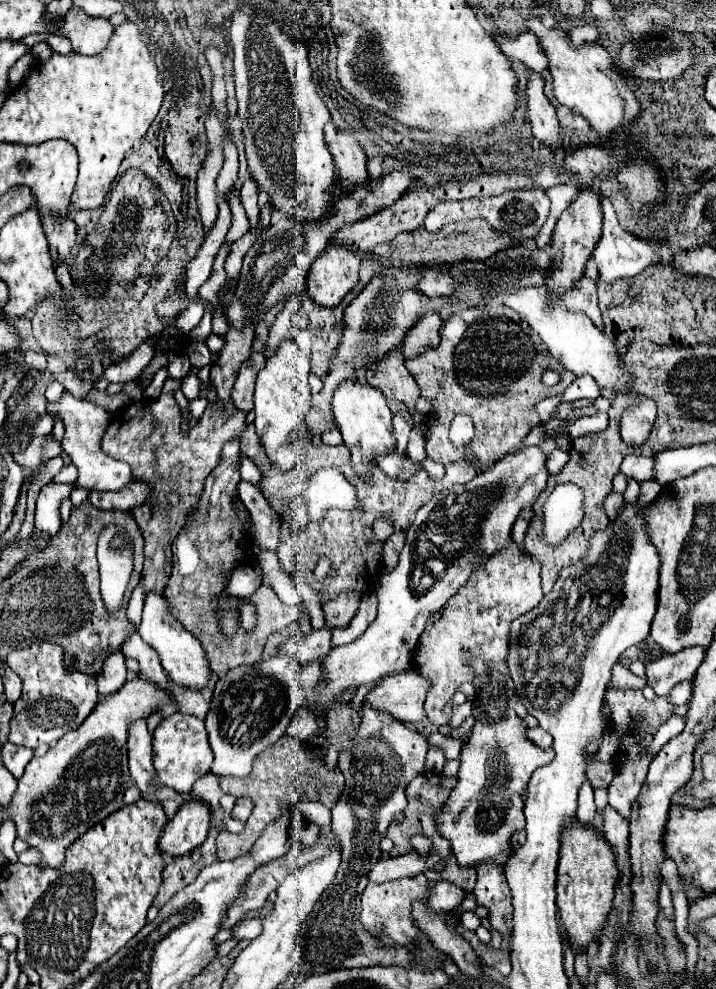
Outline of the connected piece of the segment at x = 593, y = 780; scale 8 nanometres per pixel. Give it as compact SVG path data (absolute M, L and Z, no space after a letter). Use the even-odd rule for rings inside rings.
M602 761L588 763L588 781L590 781L592 789L606 789L612 779L614 779L612 763L602 763Z

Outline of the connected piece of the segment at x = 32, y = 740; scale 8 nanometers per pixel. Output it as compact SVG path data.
M34 643L26 649L16 649L8 655L6 663L8 667L18 673L24 681L22 687L22 697L14 703L14 715L10 719L10 733L8 741L14 745L24 745L24 747L40 747L40 743L54 745L60 737L64 737L68 731L74 731L82 725L82 721L92 713L92 709L98 703L98 691L96 691L96 679L90 675L84 675L72 667L64 669L62 665L64 659L64 649L56 643Z

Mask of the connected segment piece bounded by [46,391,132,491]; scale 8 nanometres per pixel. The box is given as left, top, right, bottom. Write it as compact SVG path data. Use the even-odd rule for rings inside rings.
M68 391L60 397L60 401L46 401L46 411L52 417L60 417L64 423L64 451L72 457L72 463L78 467L78 485L86 487L86 489L98 489L98 491L120 491L124 485L128 485L132 481L130 475L130 467L128 463L110 459L102 449L100 449L100 441L110 425L112 415L102 409L100 405L94 405L90 401L84 399L76 399L74 395L70 395Z

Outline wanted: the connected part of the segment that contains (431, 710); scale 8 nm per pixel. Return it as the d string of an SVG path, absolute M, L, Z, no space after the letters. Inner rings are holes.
M514 541L472 571L458 593L446 601L440 619L426 625L412 657L414 669L432 683L424 701L424 711L432 725L448 725L450 717L444 715L442 707L462 683L472 683L482 673L488 673L506 661L510 623L534 609L540 601L540 563L526 551L520 551Z

